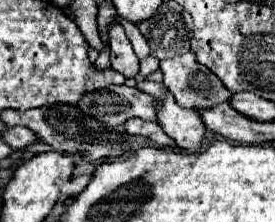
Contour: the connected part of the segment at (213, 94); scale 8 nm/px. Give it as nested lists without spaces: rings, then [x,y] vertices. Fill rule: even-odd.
[[[193,52],[169,58],[169,60],[161,60],[161,70],[165,74],[165,86],[169,88],[169,92],[175,96],[175,102],[181,108],[193,108],[193,110],[207,110],[213,106],[219,106],[223,102],[231,100],[231,92],[221,84],[221,80],[209,72],[209,68],[205,68],[203,64],[199,64],[193,56]]]

